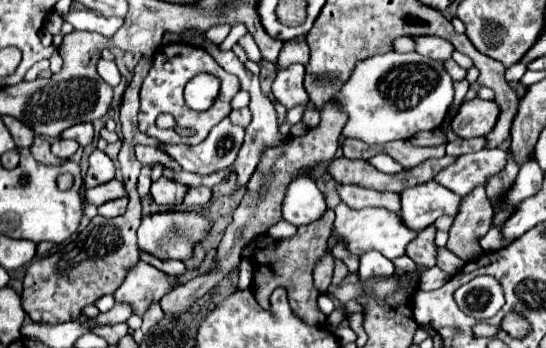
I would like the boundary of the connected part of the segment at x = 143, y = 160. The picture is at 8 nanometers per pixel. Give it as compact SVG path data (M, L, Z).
M138 144L135 146L135 155L143 166L158 163L163 167L173 169L174 171L180 170L180 165L178 165L175 160L170 158L168 154L163 153L154 147Z

